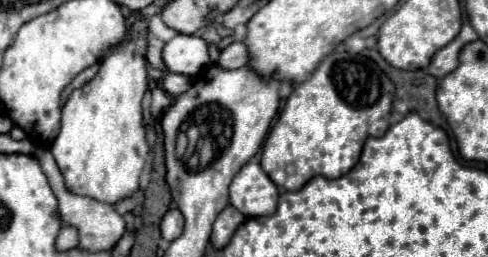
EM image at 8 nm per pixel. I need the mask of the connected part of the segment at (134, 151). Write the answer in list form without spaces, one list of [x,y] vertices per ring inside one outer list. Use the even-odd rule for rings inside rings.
[[[147,21],[131,25],[131,39],[113,47],[101,61],[101,69],[83,89],[69,95],[61,113],[61,131],[51,153],[75,195],[117,205],[141,189],[141,173],[151,155],[143,125],[143,95],[147,91],[145,69]]]

